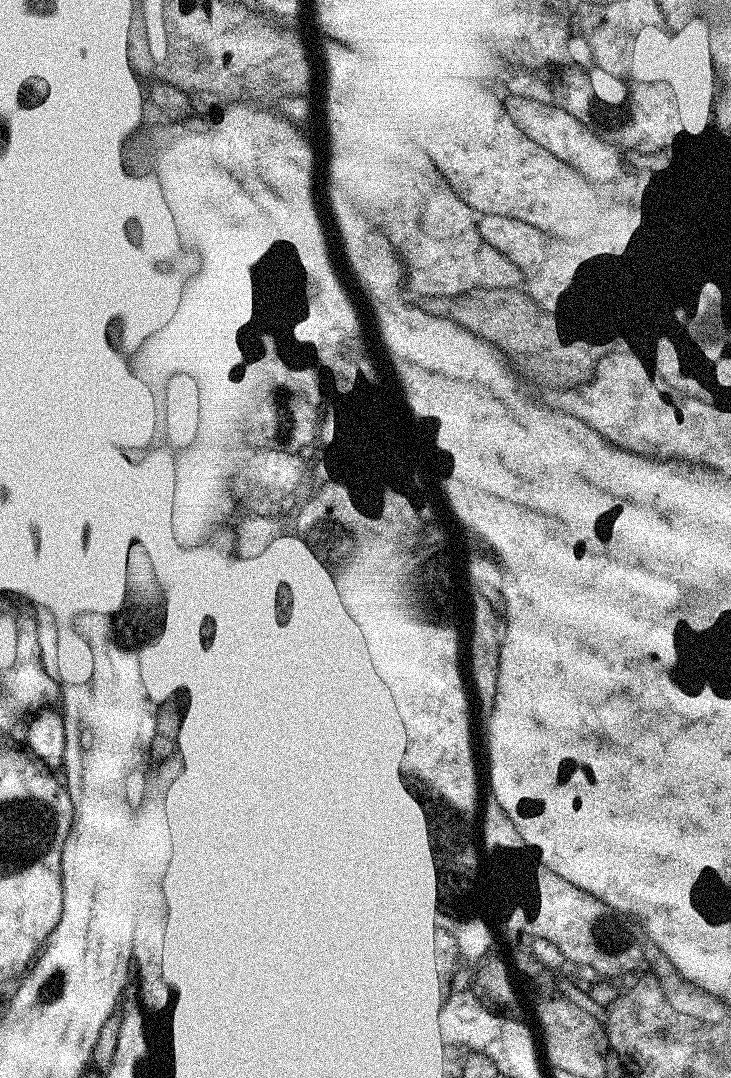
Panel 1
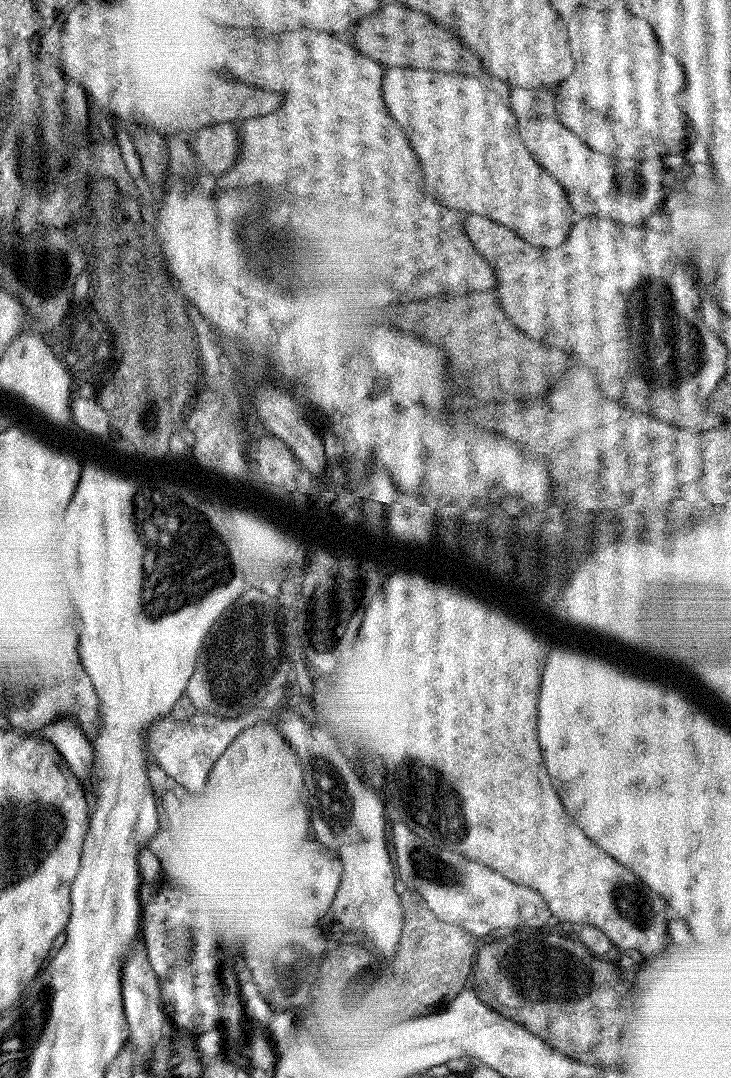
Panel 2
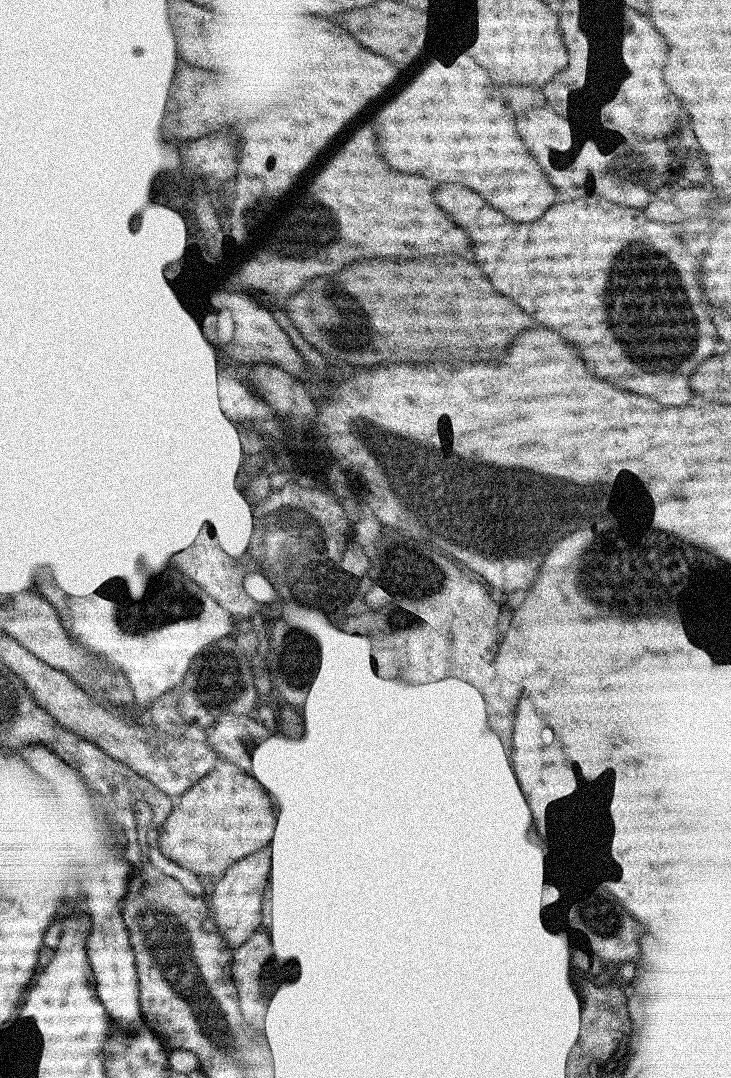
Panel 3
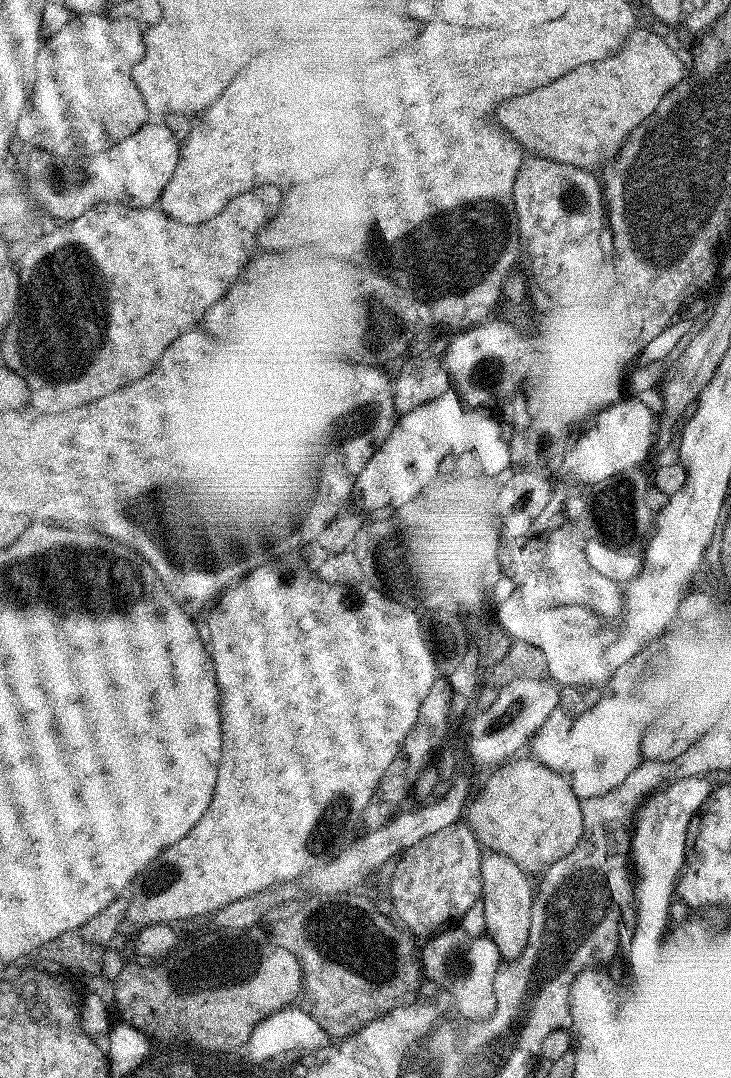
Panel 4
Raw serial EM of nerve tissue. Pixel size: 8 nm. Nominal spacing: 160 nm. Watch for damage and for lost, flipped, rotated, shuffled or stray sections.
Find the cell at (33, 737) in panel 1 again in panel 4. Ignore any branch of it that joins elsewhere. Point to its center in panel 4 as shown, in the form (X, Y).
(657, 851)

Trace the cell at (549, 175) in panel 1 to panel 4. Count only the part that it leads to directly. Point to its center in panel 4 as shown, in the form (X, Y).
(290, 117)

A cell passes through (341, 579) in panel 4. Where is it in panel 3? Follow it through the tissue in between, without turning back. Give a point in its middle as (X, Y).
(355, 564)

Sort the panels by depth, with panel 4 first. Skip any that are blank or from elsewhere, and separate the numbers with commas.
4, 3, 2, 1

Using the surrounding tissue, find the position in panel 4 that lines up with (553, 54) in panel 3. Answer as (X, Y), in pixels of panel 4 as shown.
(143, 61)

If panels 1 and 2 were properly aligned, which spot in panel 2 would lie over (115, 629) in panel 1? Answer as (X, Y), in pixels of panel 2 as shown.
(138, 606)

